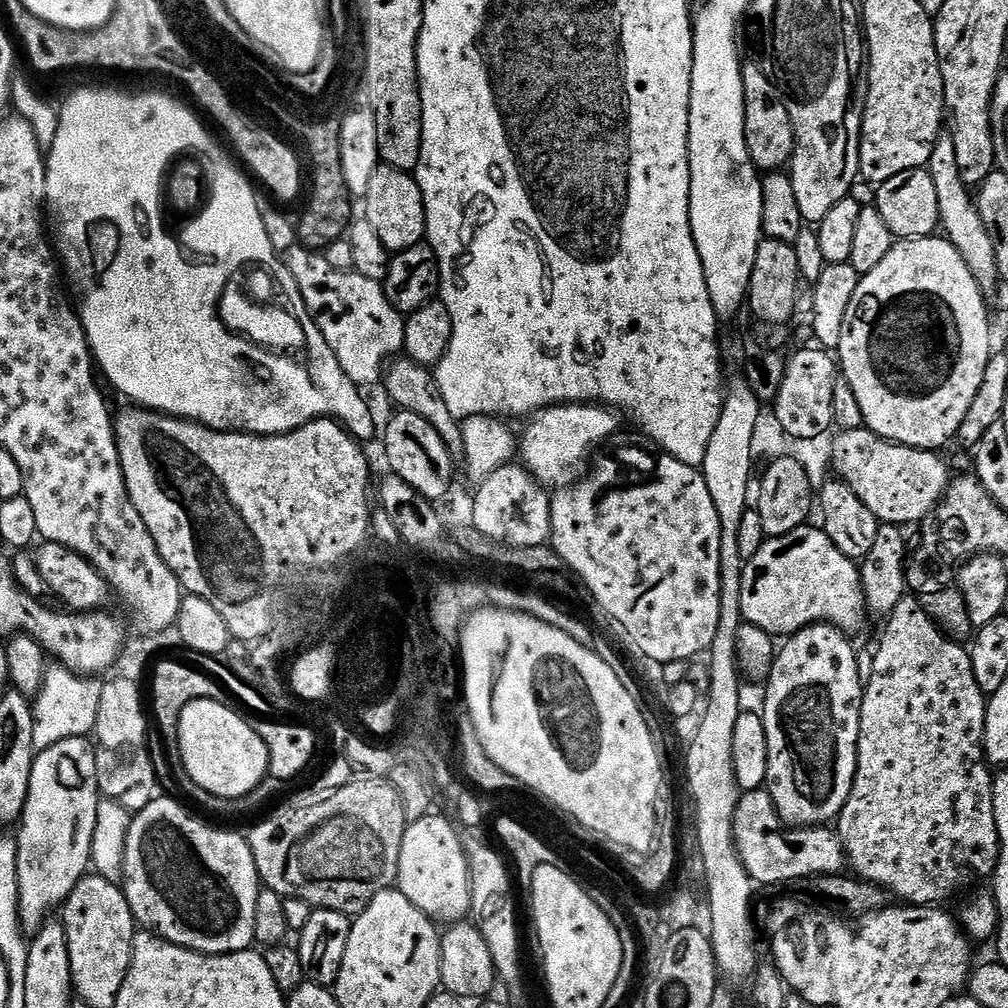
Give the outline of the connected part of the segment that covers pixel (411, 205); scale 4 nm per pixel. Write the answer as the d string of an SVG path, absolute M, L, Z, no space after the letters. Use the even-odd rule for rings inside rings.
M377 166L370 174L362 203L364 203L363 219L368 220L374 234L381 240L387 253L405 252L407 248L417 247L425 239L424 199L418 190L415 179L407 171Z

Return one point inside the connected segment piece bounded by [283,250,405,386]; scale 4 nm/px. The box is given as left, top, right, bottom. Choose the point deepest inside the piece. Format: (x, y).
(357, 324)

